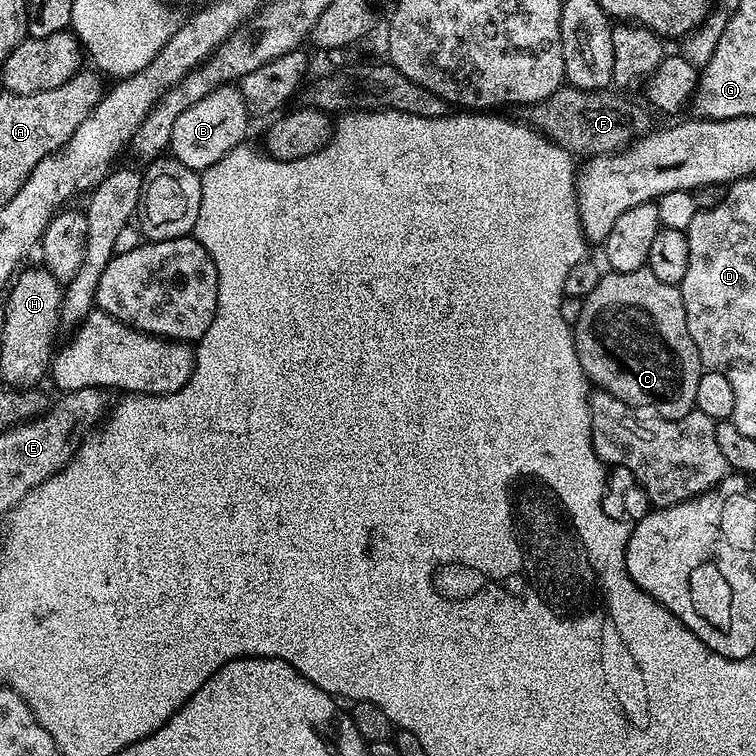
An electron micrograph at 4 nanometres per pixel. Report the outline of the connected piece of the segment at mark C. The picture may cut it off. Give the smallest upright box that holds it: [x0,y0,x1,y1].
[574,266,702,420]

